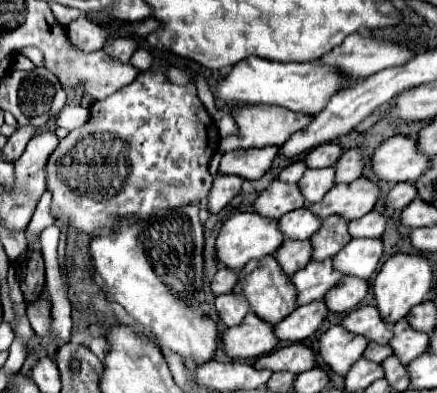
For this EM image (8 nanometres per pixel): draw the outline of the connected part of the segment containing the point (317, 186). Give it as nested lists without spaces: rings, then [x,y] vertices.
[[[335,166],[329,168],[311,168],[299,180],[299,188],[307,202],[319,202],[335,186]]]

